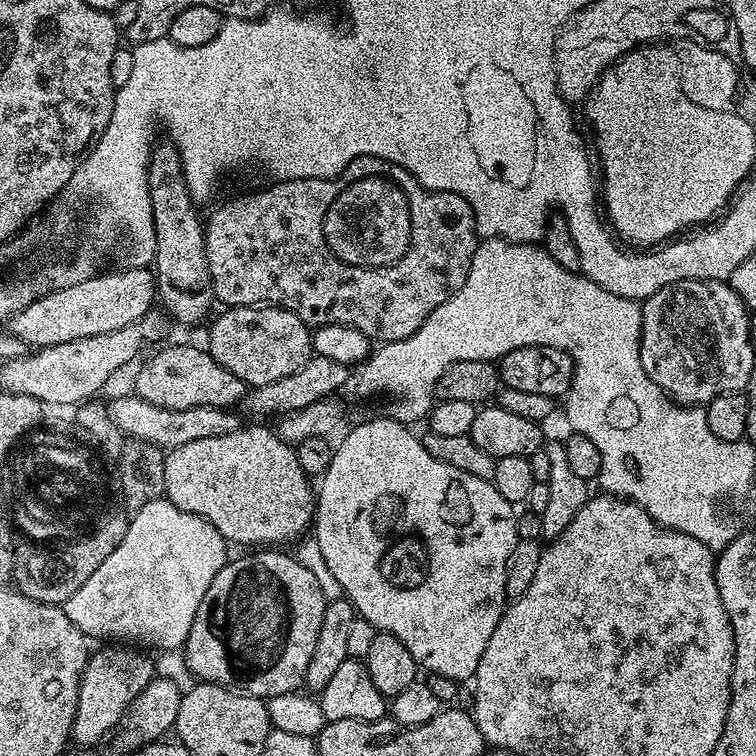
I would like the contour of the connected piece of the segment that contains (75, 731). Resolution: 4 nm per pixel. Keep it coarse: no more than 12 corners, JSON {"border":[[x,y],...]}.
{"border":[[100,646],[80,675],[71,739],[96,746],[154,679],[151,655]]}

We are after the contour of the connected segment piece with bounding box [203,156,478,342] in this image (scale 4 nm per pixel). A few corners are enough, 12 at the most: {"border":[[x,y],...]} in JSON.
{"border":[[360,156],[408,199],[400,260],[348,265],[335,179],[272,182],[209,214],[221,305],[410,338],[470,274],[466,198]]}

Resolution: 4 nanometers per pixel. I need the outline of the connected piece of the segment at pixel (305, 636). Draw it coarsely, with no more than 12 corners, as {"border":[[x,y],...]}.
{"border":[[284,550],[229,559],[182,649],[197,681],[297,691],[318,578]]}

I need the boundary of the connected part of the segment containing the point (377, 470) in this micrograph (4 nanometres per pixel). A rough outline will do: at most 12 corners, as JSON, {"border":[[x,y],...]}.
{"border":[[391,418],[319,477],[359,619],[471,681],[516,512]]}

